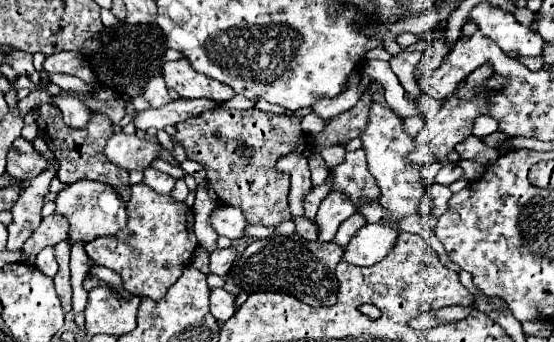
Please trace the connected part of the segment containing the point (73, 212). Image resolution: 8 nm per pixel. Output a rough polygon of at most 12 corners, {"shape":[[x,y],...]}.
{"shape":[[89,179],[57,193],[69,245],[127,225],[121,195]]}

